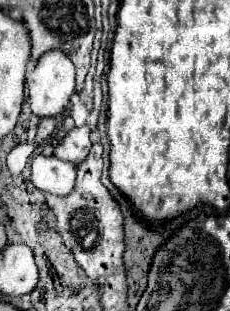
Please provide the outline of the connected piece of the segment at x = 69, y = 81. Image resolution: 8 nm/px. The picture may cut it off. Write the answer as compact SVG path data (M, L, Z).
M47 52L47 56L43 56L37 62L35 70L27 74L29 104L31 104L33 114L39 118L59 116L61 112L65 112L73 92L75 92L75 66L71 64L71 60L67 60L63 52Z

